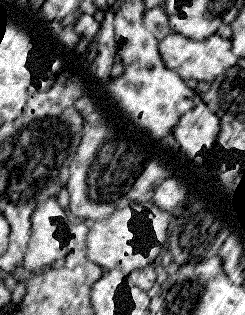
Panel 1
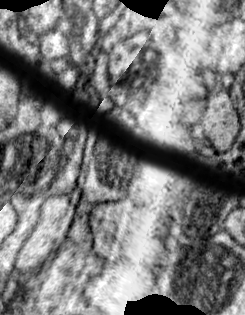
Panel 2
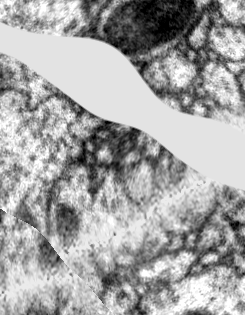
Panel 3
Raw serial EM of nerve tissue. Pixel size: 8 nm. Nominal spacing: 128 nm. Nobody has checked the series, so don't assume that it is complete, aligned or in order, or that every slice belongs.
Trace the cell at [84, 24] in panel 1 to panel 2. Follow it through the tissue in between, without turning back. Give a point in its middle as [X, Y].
[68, 79]

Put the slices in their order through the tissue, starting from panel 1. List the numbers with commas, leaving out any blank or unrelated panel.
1, 2, 3

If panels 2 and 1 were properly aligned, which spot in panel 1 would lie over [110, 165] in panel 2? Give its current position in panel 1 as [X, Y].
[102, 182]

